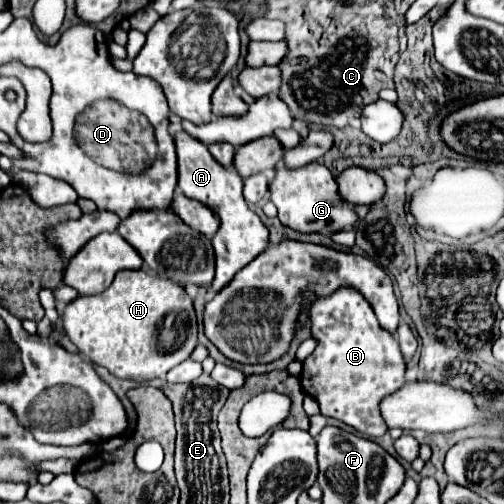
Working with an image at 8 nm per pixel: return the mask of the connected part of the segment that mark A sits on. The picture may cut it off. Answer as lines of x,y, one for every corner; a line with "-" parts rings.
179,130
175,132
175,148
177,148
177,164
179,164
179,190
195,198
203,204
207,204
221,220
219,230
213,236
213,248
215,248
215,260
217,260
217,272
215,280
209,288
209,294
217,294
219,288
225,288
235,274
249,264
255,256
259,256
269,246
269,232
259,220
255,212
251,212
243,198
243,180
233,168
221,166
207,150
207,146
195,138
191,138
187,132

